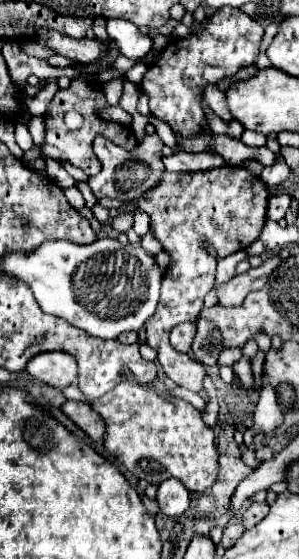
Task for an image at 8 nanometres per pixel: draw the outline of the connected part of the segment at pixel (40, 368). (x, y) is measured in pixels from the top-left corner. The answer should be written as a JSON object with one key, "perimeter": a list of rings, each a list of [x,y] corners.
{"perimeter":[[[48,351],[48,355],[34,355],[26,365],[26,371],[38,381],[52,385],[56,389],[64,389],[74,383],[78,375],[78,367],[72,355],[62,351]]]}

